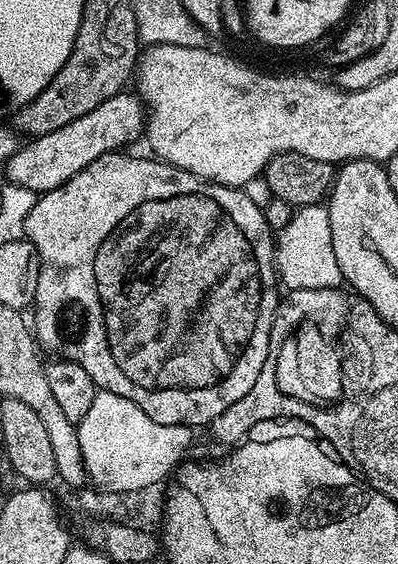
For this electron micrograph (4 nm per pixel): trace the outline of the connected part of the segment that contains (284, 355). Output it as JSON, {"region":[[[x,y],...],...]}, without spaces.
{"region":[[[301,328],[286,337],[284,344],[275,350],[279,388],[287,396],[318,408],[328,407],[338,401],[342,390],[341,369],[336,357],[329,355],[329,346],[331,350],[330,339],[317,328]]]}

